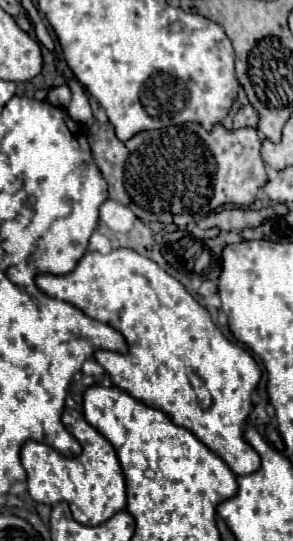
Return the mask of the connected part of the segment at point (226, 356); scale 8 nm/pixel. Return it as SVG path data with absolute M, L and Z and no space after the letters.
M119 248L109 254L87 252L73 272L65 276L41 274L35 282L47 296L79 308L89 318L109 324L125 336L129 344L127 354L105 350L95 354L95 360L107 370L117 388L125 390L135 400L169 414L175 424L191 430L209 450L225 460L237 476L257 472L261 458L251 444L245 442L243 424L253 408L251 394L261 380L261 368L247 350L231 344L221 330L217 330L207 308L203 308L177 278L159 268L151 258L145 258L129 248Z

